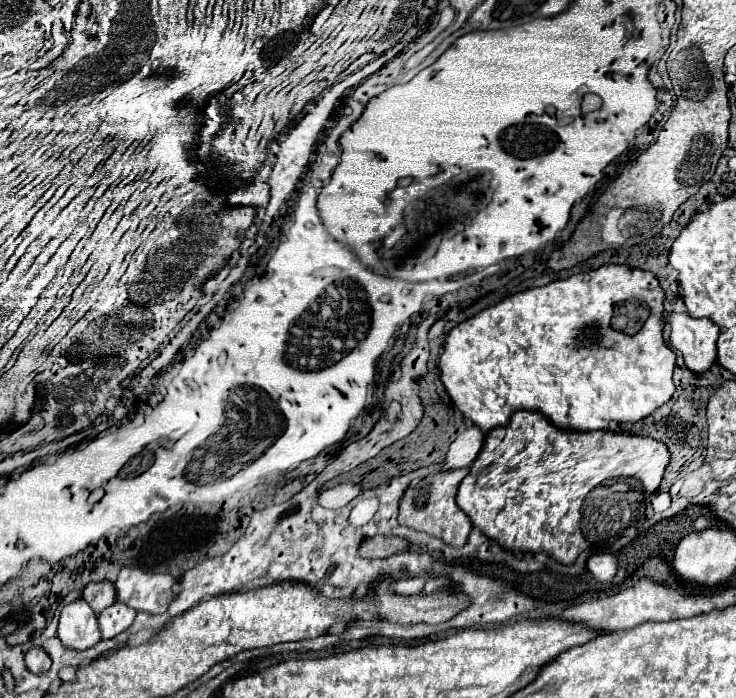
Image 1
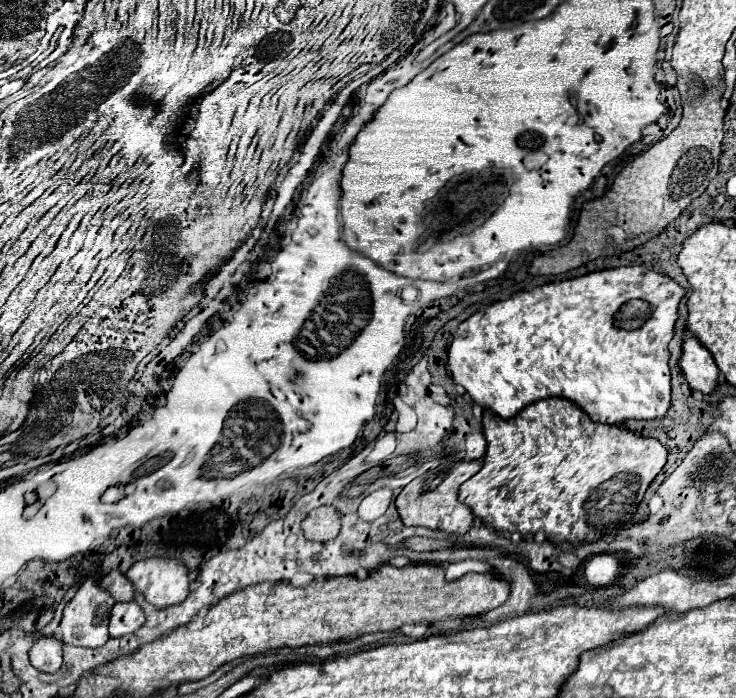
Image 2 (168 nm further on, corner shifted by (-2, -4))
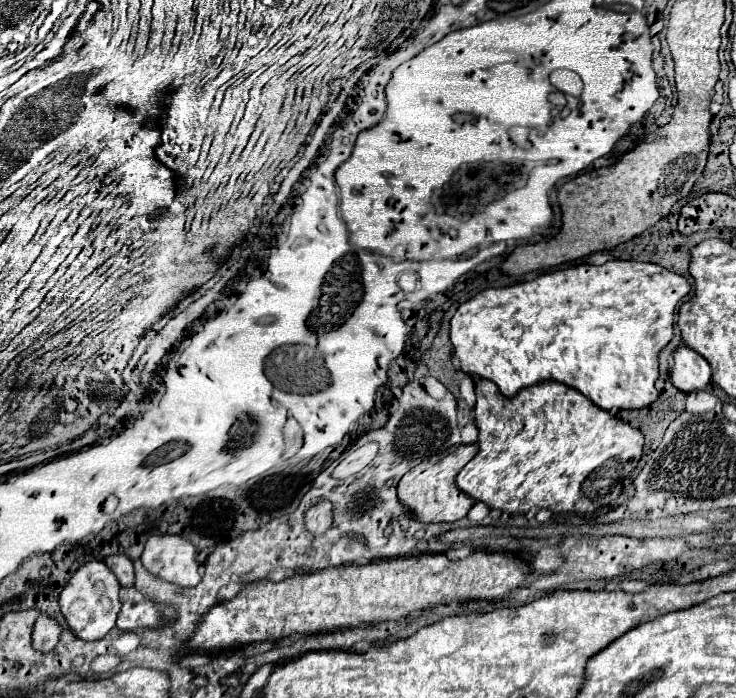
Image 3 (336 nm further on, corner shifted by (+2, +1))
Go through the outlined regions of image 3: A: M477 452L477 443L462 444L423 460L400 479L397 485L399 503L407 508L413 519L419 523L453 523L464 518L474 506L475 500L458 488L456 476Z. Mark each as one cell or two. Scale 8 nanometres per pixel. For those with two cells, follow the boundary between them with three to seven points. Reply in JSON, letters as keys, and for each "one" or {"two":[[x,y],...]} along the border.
{"A":"one"}

